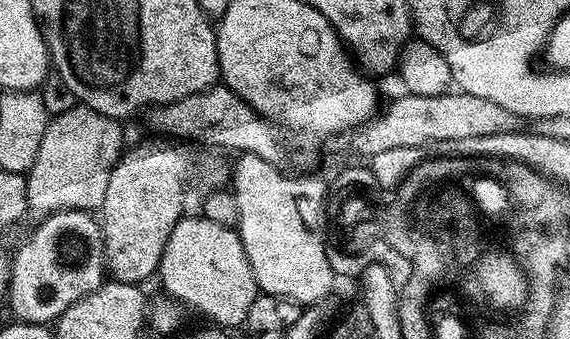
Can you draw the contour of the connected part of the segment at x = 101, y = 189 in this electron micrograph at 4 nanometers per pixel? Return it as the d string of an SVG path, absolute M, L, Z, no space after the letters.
M85 106L53 117L44 130L39 153L26 179L27 209L38 218L68 208L98 210L108 190L108 178L124 151L119 121Z

